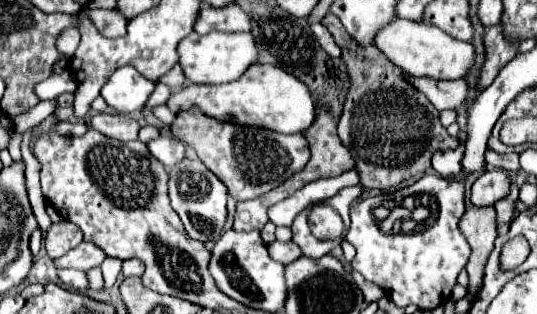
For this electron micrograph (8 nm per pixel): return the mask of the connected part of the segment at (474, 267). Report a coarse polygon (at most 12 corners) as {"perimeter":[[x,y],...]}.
{"perimeter":[[469,207],[459,229],[471,247],[469,295],[483,279],[483,263],[497,239],[495,207]]}

